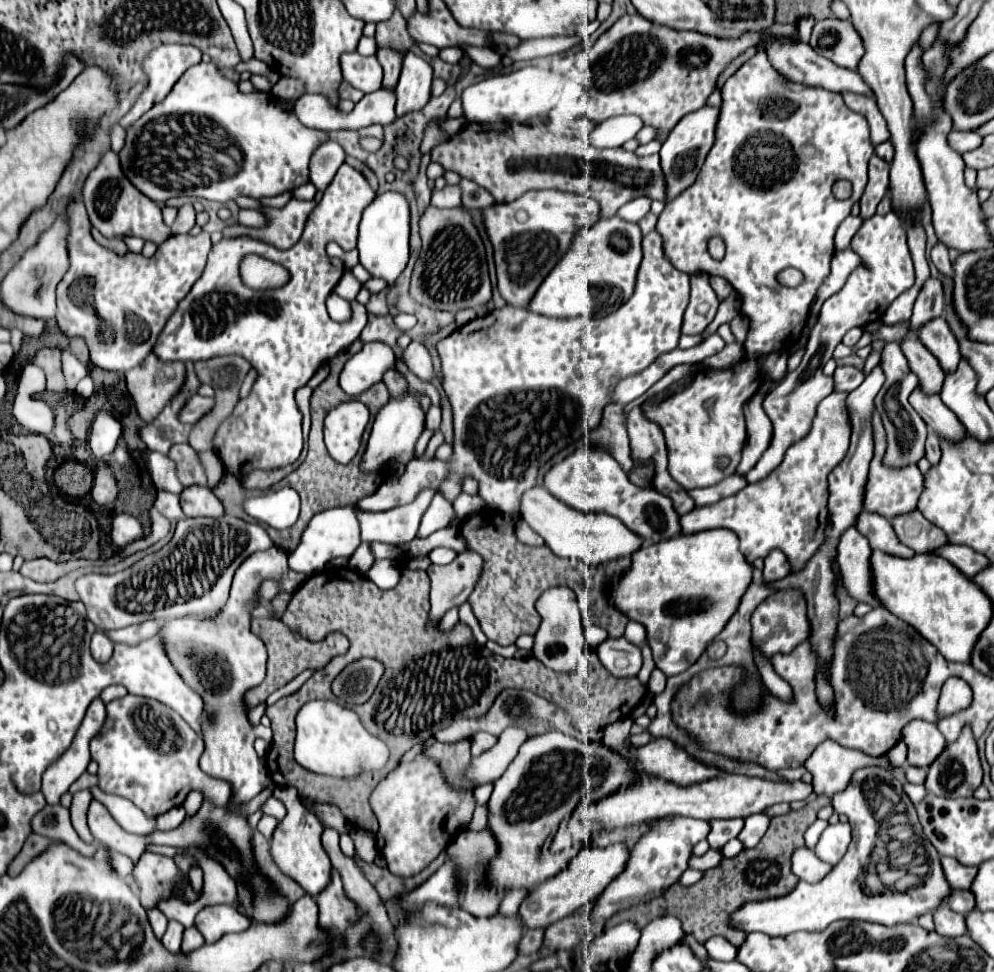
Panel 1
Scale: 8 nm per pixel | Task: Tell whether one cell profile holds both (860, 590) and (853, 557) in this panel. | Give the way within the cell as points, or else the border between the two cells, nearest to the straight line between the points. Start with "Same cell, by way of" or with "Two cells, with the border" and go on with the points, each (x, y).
Same cell, by way of (860, 574)

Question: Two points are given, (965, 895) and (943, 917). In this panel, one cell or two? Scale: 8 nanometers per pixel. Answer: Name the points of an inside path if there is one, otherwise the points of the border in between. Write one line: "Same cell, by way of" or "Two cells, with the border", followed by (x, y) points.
Two cells, with the border (943, 903), (945, 903), (949, 908), (951, 908), (951, 910), (954, 910), (959, 914), (965, 915)

